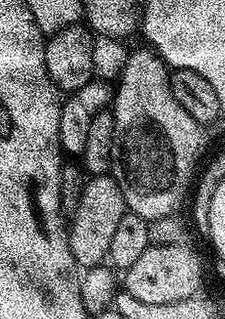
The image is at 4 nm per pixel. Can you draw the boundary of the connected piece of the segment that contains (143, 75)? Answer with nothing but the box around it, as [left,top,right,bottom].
[110,47,202,221]

